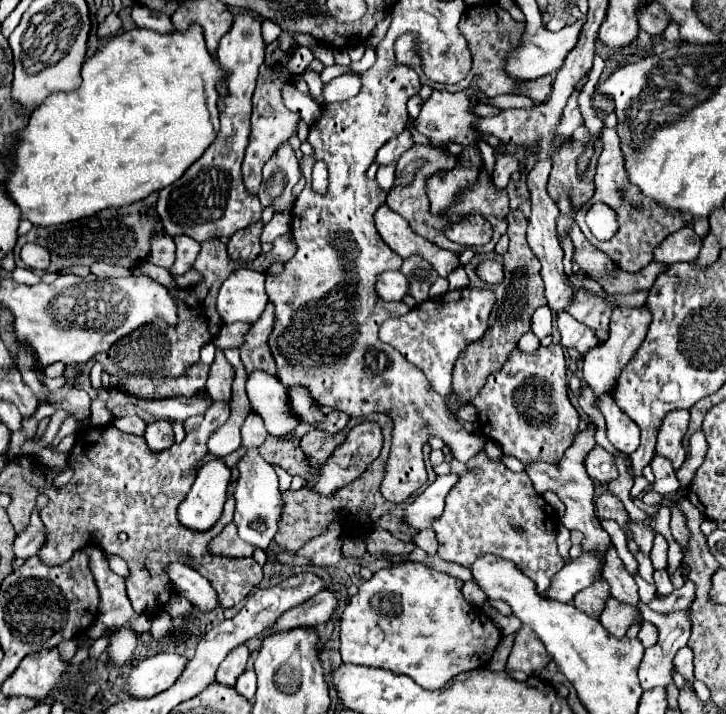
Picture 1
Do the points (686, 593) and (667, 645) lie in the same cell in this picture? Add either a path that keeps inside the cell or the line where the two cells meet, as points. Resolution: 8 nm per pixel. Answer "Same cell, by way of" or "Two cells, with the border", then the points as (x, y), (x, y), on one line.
Two cells, with the border (647, 606), (650, 610), (660, 614), (687, 611)

